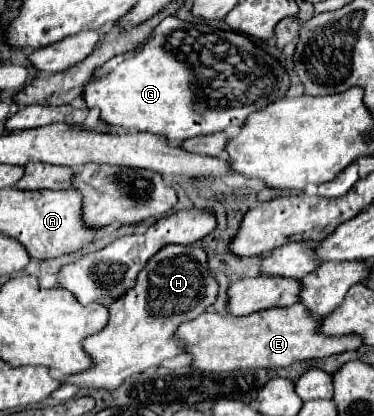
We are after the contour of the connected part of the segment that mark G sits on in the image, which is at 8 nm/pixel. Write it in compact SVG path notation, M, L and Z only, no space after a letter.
M165 17L155 27L145 45L137 47L133 55L131 51L115 55L93 73L91 81L85 87L85 103L87 107L99 107L101 119L109 125L121 127L125 131L149 131L155 135L163 135L173 143L183 143L185 139L197 135L225 131L231 125L245 125L247 117L253 111L285 97L287 87L281 83L281 79L291 79L285 65L281 65L273 55L259 49L249 37L233 31L223 31L207 23L187 23L177 17Z

